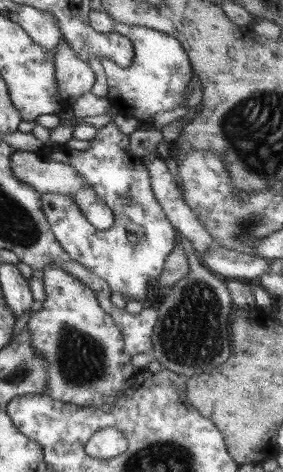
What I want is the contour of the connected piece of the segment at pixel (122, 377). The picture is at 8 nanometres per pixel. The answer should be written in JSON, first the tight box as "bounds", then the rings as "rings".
{"bounds":[25,264,140,408],"rings":[[[50,264],[44,267],[41,276],[46,298],[42,301],[41,310],[31,312],[25,328],[30,335],[30,344],[47,362],[48,387],[45,395],[53,400],[80,407],[99,408],[104,404],[112,404],[124,394],[126,384],[140,373],[132,366],[131,356],[124,350],[124,338],[120,328],[116,326],[112,315],[100,306],[96,293],[64,269]]]}

